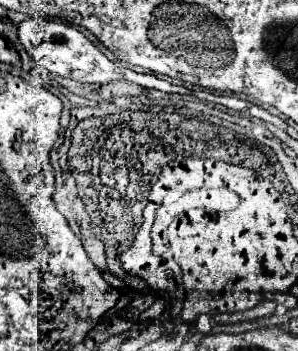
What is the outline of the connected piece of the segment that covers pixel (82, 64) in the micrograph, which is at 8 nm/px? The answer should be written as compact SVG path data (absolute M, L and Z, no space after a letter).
M28 18L24 22L20 22L18 26L18 38L20 42L24 44L24 48L32 54L32 58L44 66L46 70L58 74L58 76L66 76L66 78L76 78L76 80L82 80L82 82L110 82L110 80L132 80L140 86L144 86L144 89L156 89L167 94L182 94L192 95L200 100L206 100L207 102L214 102L226 106L226 108L236 108L236 110L250 110L254 104L252 102L246 102L246 100L238 100L238 98L230 98L230 96L217 96L212 93L206 94L206 90L200 87L194 89L188 89L178 84L172 84L168 80L162 80L154 74L142 74L142 72L132 72L112 60L108 60L100 50L98 46L94 46L80 30L76 30L74 26L70 24L64 24L64 22L56 22L56 20L46 20L46 18Z

